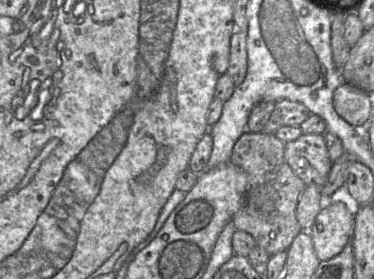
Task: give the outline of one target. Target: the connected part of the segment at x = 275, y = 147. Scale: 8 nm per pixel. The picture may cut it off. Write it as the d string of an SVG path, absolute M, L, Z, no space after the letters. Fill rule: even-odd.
M246 130L235 143L229 160L248 175L244 205L232 218L234 226L251 234L269 255L287 251L302 230L296 218L296 207L306 184L286 162L284 146L275 134Z

